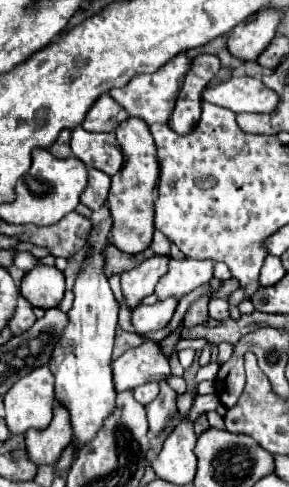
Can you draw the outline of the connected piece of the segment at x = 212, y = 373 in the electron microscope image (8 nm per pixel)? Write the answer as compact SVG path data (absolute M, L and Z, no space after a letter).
M216 361L201 367L196 374L196 386L198 386L199 383L204 380L214 381L215 378L217 378L217 372L219 371L219 368L220 364Z

